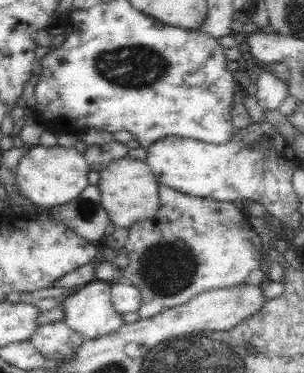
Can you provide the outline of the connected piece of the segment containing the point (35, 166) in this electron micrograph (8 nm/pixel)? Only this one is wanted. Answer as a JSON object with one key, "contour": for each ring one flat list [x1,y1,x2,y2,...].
{"contour":[[37,145,37,147,29,149,19,160,16,182,24,196,31,200,31,203,50,210,51,208,66,205,69,201,74,200,89,185,87,175,89,175,90,171,87,160,74,147,65,149,65,147,60,147,59,145,56,147]]}

